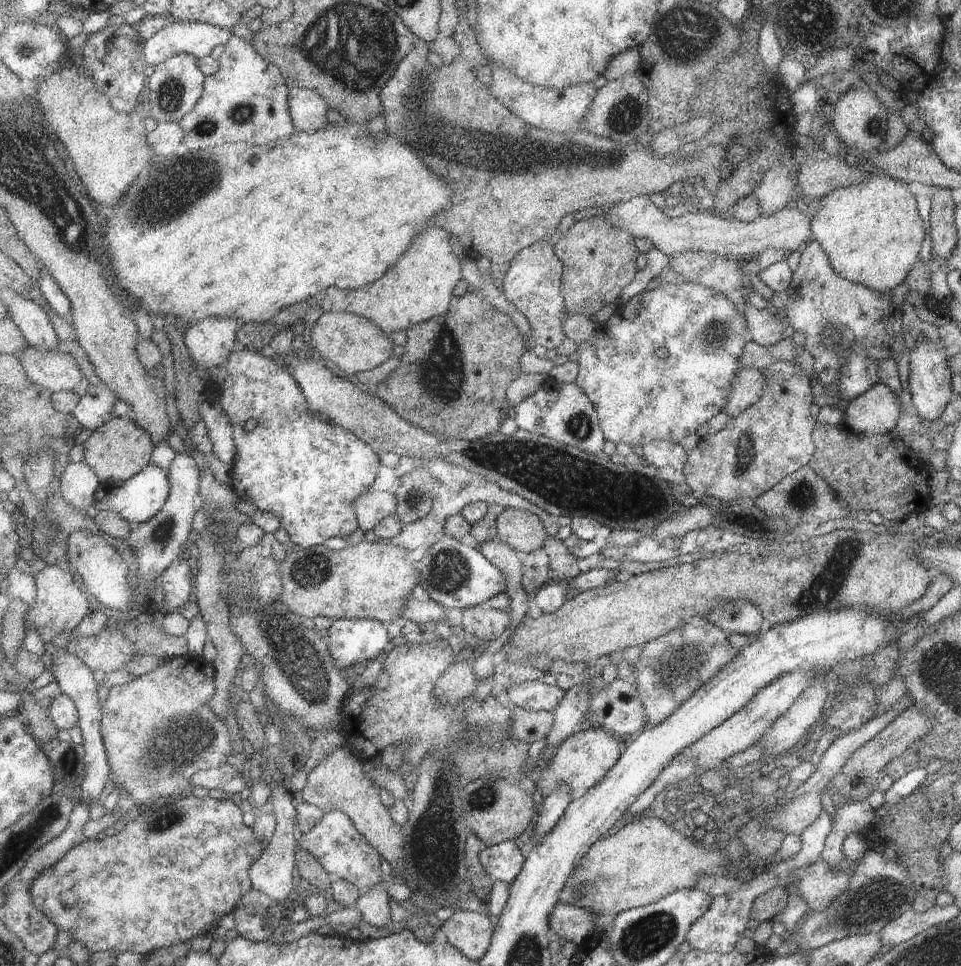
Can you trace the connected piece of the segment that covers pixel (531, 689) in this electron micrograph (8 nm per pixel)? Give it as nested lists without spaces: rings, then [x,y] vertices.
[[[540,680],[515,682],[507,686],[505,692],[515,708],[533,711],[554,712],[566,696],[559,686],[549,686]]]

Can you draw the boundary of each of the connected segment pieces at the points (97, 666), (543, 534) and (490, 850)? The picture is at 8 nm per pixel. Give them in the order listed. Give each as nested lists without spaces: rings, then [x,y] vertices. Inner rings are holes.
[[[115,623],[109,625],[101,634],[77,638],[67,642],[65,649],[75,654],[85,666],[89,666],[91,672],[100,670],[103,673],[116,671],[119,667],[125,666],[134,656],[137,656],[137,646],[127,640],[127,636],[115,628]]]
[[[513,508],[500,510],[498,532],[500,540],[521,556],[543,548],[549,536],[535,514]]]
[[[504,841],[499,845],[487,847],[481,854],[485,870],[500,881],[510,885],[521,874],[527,857],[523,856],[513,841]]]

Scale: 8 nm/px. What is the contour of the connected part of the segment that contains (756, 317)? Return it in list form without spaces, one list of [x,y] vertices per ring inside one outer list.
[[[748,302],[745,303],[743,310],[752,341],[763,348],[777,344],[782,338],[782,331],[776,314],[771,314],[769,310],[755,310]]]

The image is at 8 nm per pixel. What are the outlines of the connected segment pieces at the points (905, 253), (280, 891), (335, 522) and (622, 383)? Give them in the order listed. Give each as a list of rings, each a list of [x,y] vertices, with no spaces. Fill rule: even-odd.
[[[871,171],[859,182],[850,186],[837,188],[821,198],[821,208],[811,218],[810,230],[828,260],[828,266],[839,276],[869,288],[882,295],[883,292],[899,291],[899,286],[906,278],[911,266],[919,261],[917,255],[921,242],[927,232],[926,225],[917,213],[917,202],[908,186],[891,177],[884,178],[883,173]]]
[[[283,784],[275,786],[272,790],[272,805],[277,816],[277,828],[270,845],[266,848],[263,856],[251,866],[251,882],[254,889],[261,890],[271,900],[279,902],[279,906],[285,906],[287,898],[294,897],[293,886],[295,886],[296,853],[298,844],[298,808],[293,804],[293,794],[283,787]]]
[[[236,347],[224,368],[227,370],[227,373],[222,375],[222,380],[220,380],[220,374],[217,373],[217,386],[223,390],[223,401],[217,400],[217,402],[222,404],[223,410],[227,412],[227,416],[231,420],[231,426],[233,426],[237,458],[235,458],[235,462],[232,465],[230,483],[235,494],[243,501],[251,500],[259,511],[270,512],[277,517],[279,516],[281,527],[289,534],[290,543],[299,547],[314,548],[324,545],[325,542],[333,537],[350,538],[353,532],[360,528],[359,518],[355,514],[355,506],[353,504],[375,482],[377,468],[379,468],[379,456],[361,438],[357,438],[352,431],[335,425],[333,422],[323,422],[323,420],[315,416],[308,404],[308,398],[305,396],[304,391],[301,390],[300,384],[296,382],[296,379],[287,369],[285,363],[275,361],[271,356],[265,356],[263,351]]]
[[[693,282],[654,285],[635,295],[626,305],[617,307],[606,323],[598,324],[595,336],[591,336],[587,342],[577,346],[579,372],[575,383],[581,386],[596,407],[606,440],[612,441],[615,445],[624,442],[635,450],[653,440],[669,440],[669,442],[678,443],[683,438],[695,434],[702,428],[701,424],[705,424],[711,416],[715,416],[725,406],[729,390],[737,375],[737,358],[741,356],[741,350],[745,346],[745,332],[747,328],[745,328],[743,314],[739,314],[733,303],[729,302],[725,296],[721,296],[719,292],[705,288],[701,284],[693,284]]]

